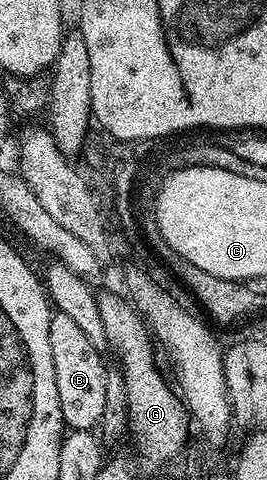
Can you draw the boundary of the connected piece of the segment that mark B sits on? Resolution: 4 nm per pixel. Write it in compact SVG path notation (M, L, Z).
M58 312L52 313L49 320L49 348L53 352L53 372L57 376L57 396L61 400L64 427L94 431L101 420L101 412L105 412L105 380L109 366L103 363L104 355L90 343L89 336L81 332L73 319Z

